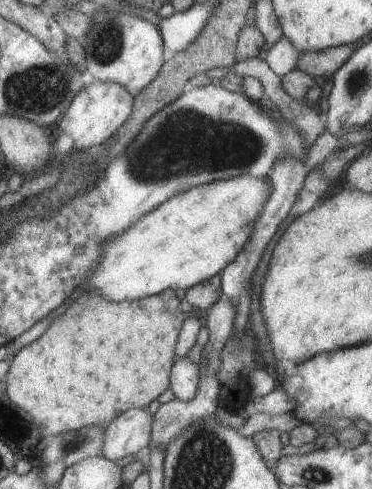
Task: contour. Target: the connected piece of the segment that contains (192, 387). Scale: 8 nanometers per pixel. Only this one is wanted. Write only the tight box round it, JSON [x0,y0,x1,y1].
[169,357,199,401]

